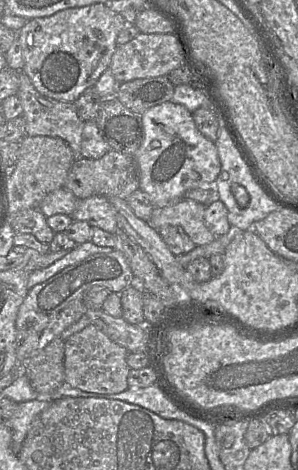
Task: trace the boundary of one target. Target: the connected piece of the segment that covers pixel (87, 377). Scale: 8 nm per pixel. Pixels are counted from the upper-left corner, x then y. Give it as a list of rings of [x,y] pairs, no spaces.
[[[90,323],[83,330],[70,336],[64,345],[64,382],[72,388],[100,394],[117,394],[128,386],[130,368],[128,351],[113,342],[106,334]]]

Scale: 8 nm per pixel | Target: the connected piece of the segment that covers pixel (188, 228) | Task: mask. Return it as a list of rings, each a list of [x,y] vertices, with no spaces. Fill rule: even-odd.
[[[182,198],[165,207],[154,207],[148,224],[157,231],[167,225],[181,226],[196,246],[212,242],[216,236],[204,221],[206,206]]]

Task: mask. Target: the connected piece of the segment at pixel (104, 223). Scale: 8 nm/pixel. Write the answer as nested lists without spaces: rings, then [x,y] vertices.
[[[91,196],[86,199],[78,199],[71,217],[73,221],[86,221],[92,227],[101,228],[112,234],[115,234],[118,229],[115,210],[104,196]]]

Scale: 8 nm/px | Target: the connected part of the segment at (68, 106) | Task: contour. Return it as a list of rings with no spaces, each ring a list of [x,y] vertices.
[[[19,72],[19,89],[17,96],[23,107],[26,120],[25,134],[28,136],[59,137],[67,142],[74,154],[74,161],[80,158],[84,121],[79,117],[73,102],[64,102],[48,98],[37,91],[29,77]]]

